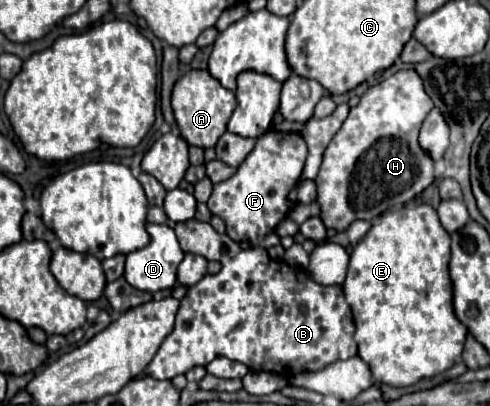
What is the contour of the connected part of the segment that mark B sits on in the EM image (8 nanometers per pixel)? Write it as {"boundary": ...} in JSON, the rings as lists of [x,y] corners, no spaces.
{"boundary":[[[246,248],[224,264],[218,274],[206,274],[198,284],[188,288],[180,302],[174,330],[166,336],[142,376],[150,374],[156,380],[172,380],[194,366],[206,366],[210,360],[226,356],[246,364],[250,370],[266,370],[288,378],[288,374],[316,372],[334,360],[346,360],[356,354],[354,320],[344,300],[342,286],[316,284],[304,270],[296,270],[282,260],[272,260],[266,248]]]}

